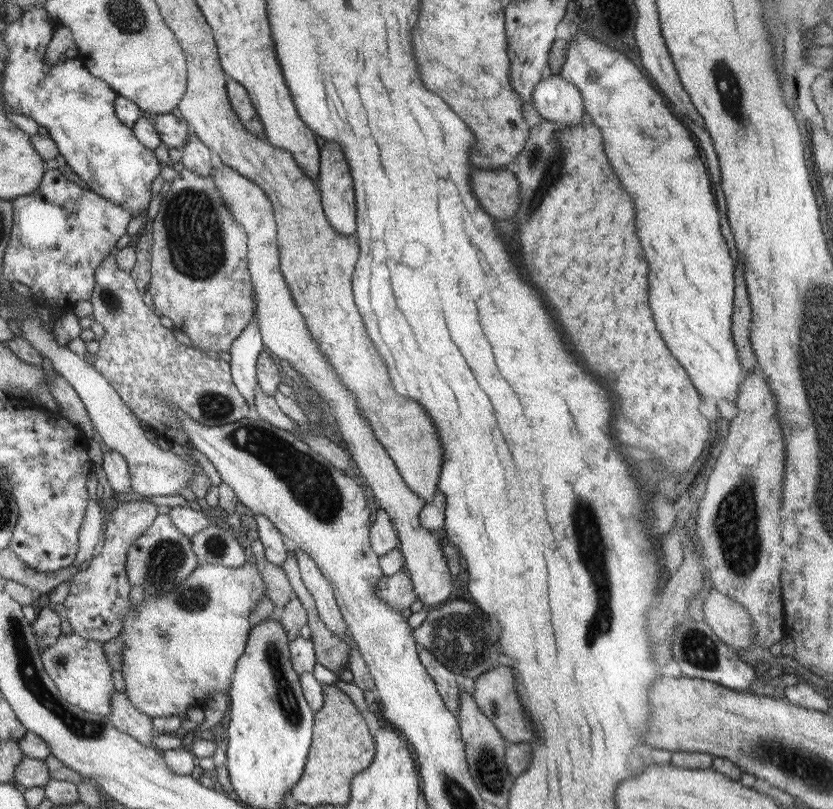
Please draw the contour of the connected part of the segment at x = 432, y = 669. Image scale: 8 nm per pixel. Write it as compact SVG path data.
M417 646L417 656L423 668L434 682L444 707L456 716L458 714L460 690L455 683L453 673L450 673L442 664L439 664L435 657L431 656L425 648Z

